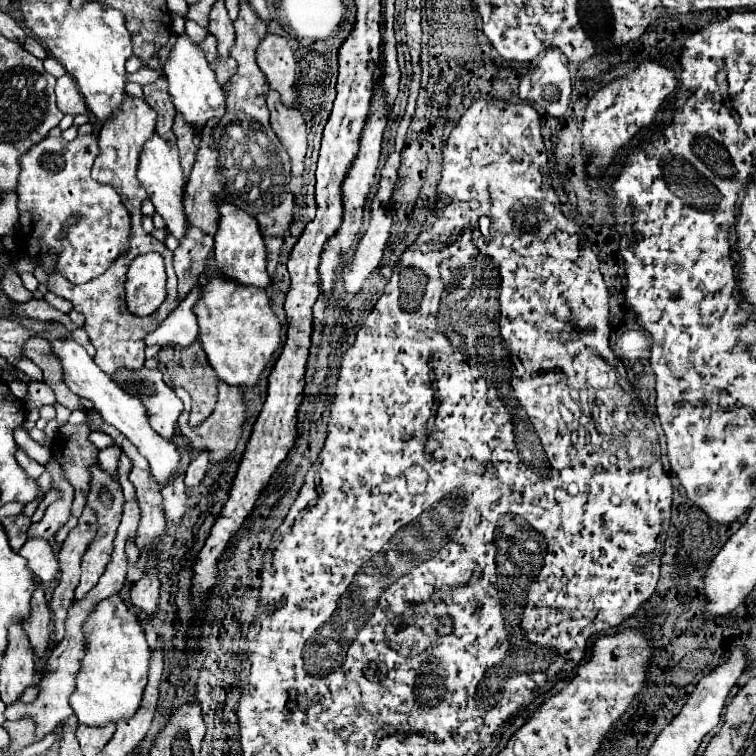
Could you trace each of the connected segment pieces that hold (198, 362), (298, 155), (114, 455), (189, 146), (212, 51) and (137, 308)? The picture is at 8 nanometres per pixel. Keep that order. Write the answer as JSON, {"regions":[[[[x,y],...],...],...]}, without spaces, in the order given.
{"regions":[[[[193,341],[189,347],[181,347],[177,343],[167,343],[161,347],[159,355],[157,355],[159,363],[157,363],[157,369],[163,373],[163,381],[169,385],[169,387],[183,387],[191,393],[191,399],[193,399],[193,409],[191,409],[191,419],[189,423],[191,425],[197,425],[201,423],[205,417],[211,415],[213,407],[215,407],[215,401],[217,401],[217,385],[219,385],[219,377],[215,375],[215,371],[211,369],[209,361],[207,361],[207,355],[201,347],[199,341]]],[[[269,91],[267,95],[267,107],[271,111],[271,129],[285,145],[289,157],[291,157],[291,171],[293,177],[303,175],[303,163],[307,155],[307,125],[301,117],[299,109],[285,107],[279,101],[279,95],[275,91]]],[[[107,447],[99,451],[99,465],[103,467],[103,471],[107,471],[107,475],[115,475],[115,481],[119,481],[119,471],[117,471],[119,455],[121,455],[119,447]]],[[[177,115],[175,123],[173,123],[173,133],[177,135],[177,147],[179,147],[179,157],[181,157],[181,167],[183,167],[183,175],[187,179],[187,175],[193,169],[195,163],[195,155],[197,155],[197,135],[195,131],[191,131],[191,127],[187,127],[187,123],[183,123],[183,117]]],[[[209,35],[209,37],[201,43],[201,47],[203,47],[205,55],[207,55],[207,61],[209,61],[209,63],[213,63],[213,61],[217,59],[217,43],[215,43],[215,37],[213,37],[213,35]]],[[[159,253],[139,255],[127,271],[127,309],[145,317],[151,315],[165,299],[165,263]]]]}

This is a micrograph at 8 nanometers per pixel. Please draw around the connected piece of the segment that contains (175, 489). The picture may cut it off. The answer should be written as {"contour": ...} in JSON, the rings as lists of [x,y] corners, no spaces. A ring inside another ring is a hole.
{"contour":[[[177,475],[169,485],[161,489],[163,493],[163,507],[165,507],[165,517],[167,521],[181,523],[187,511],[187,495],[185,495],[185,483],[183,475]]]}

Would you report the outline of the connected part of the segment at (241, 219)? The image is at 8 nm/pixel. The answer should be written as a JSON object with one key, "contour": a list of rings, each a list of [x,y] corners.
{"contour":[[[219,203],[219,229],[215,233],[215,271],[239,285],[253,285],[265,289],[269,285],[269,275],[265,269],[265,241],[259,233],[257,219],[247,211],[237,209],[231,203]]]}

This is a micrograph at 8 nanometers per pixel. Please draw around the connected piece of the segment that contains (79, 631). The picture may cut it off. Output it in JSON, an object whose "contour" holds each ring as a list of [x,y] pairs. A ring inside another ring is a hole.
{"contour":[[[129,501],[125,503],[125,509],[123,509],[123,519],[121,519],[121,525],[117,529],[117,537],[115,537],[115,551],[113,551],[113,559],[111,563],[107,565],[103,577],[99,579],[97,587],[93,587],[79,603],[73,603],[73,607],[69,609],[69,617],[67,617],[67,629],[65,629],[65,637],[63,641],[49,653],[47,657],[47,675],[41,679],[39,683],[39,697],[37,701],[33,703],[15,703],[15,705],[7,705],[5,709],[5,719],[7,721],[17,721],[17,719],[23,719],[23,717],[31,717],[35,721],[35,727],[37,727],[37,741],[43,739],[47,733],[55,731],[57,725],[61,725],[67,717],[71,717],[71,707],[69,707],[69,695],[71,691],[75,689],[75,675],[79,671],[79,663],[81,663],[81,657],[85,655],[87,651],[87,635],[83,631],[83,625],[87,623],[87,619],[91,617],[91,613],[95,611],[95,607],[119,593],[119,589],[123,587],[125,583],[125,575],[127,575],[127,557],[125,557],[125,541],[135,537],[137,535],[137,523],[139,523],[139,507],[137,507],[137,501]]]}

